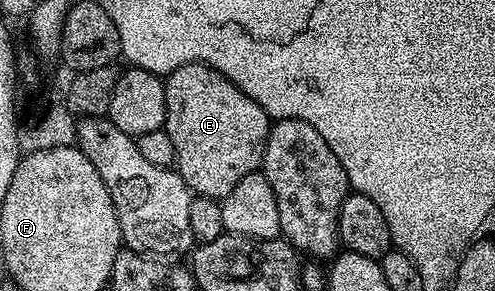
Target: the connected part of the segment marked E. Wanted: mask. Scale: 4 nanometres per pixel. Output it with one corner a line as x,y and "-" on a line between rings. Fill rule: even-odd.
180,65
173,73
168,74
164,78
165,83
165,133
171,135
171,143
175,143
175,155
177,156
175,168
177,174
187,183
189,192
199,197
209,197
220,199
228,195
231,187
235,187
235,183
239,183
239,179
243,179
243,175
251,175
261,169
261,160
265,154
265,144
267,143
267,135
269,134
269,126
271,118
263,111
263,107
259,107
259,103
255,103
255,99
251,99
242,89
235,87
235,83
231,83
231,79
227,79
219,71
215,71
209,65

